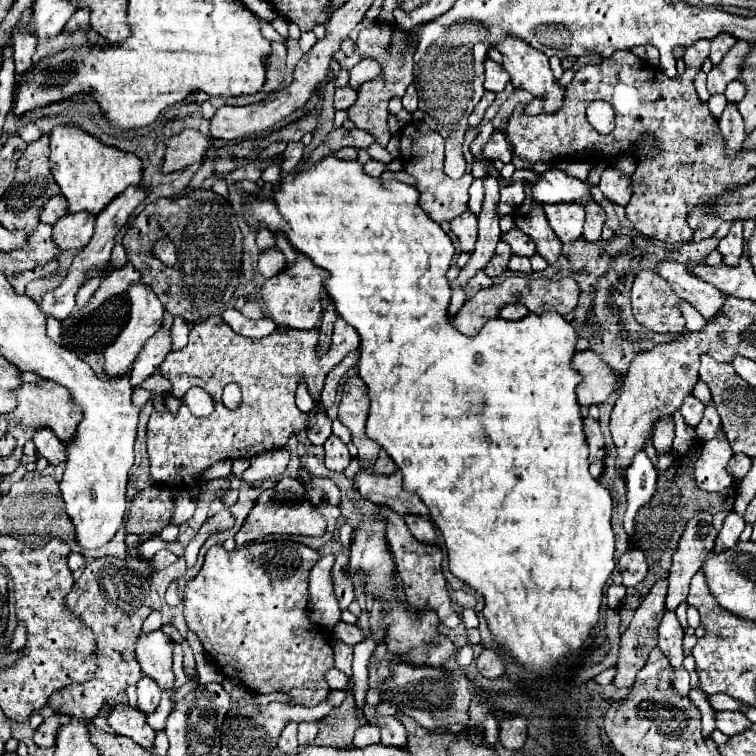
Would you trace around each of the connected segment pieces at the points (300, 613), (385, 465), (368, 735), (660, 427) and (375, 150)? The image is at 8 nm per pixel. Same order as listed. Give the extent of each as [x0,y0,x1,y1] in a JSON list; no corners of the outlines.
[[184,539,334,707],[374,451,396,475],[354,727,380,747],[652,415,674,453],[366,143,392,163]]

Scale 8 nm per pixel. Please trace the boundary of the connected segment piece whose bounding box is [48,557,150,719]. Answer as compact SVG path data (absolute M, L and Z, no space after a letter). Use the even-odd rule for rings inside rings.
M100 557L86 565L72 591L64 597L64 605L94 633L98 665L90 681L54 691L48 707L56 715L92 719L102 709L106 699L112 699L118 693L126 691L126 687L136 685L142 677L134 647L138 631L142 629L144 619L150 615L150 591L144 589L142 573L130 569L124 559Z

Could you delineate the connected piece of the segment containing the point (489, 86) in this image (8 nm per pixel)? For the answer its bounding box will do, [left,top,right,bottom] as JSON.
[484,59,510,93]

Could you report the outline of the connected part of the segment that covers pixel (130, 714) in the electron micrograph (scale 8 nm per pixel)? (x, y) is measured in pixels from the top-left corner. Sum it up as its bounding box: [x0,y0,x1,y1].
[108,703,154,751]

